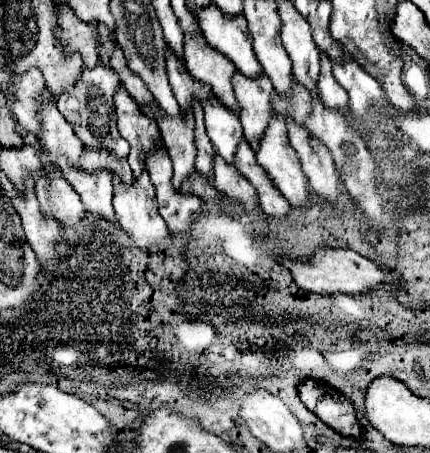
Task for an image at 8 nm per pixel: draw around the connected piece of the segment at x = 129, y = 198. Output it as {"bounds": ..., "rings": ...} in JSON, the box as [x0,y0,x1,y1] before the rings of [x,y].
{"bounds":[112,170,170,252],"rings":[[[144,170],[144,174],[138,180],[134,180],[130,186],[124,186],[118,178],[114,178],[112,182],[114,182],[114,202],[112,204],[114,204],[116,216],[120,220],[122,230],[134,240],[134,244],[146,252],[152,252],[156,244],[166,244],[166,240],[170,238],[170,232],[166,228],[166,222],[158,214],[154,186],[148,178],[148,172]]]}

